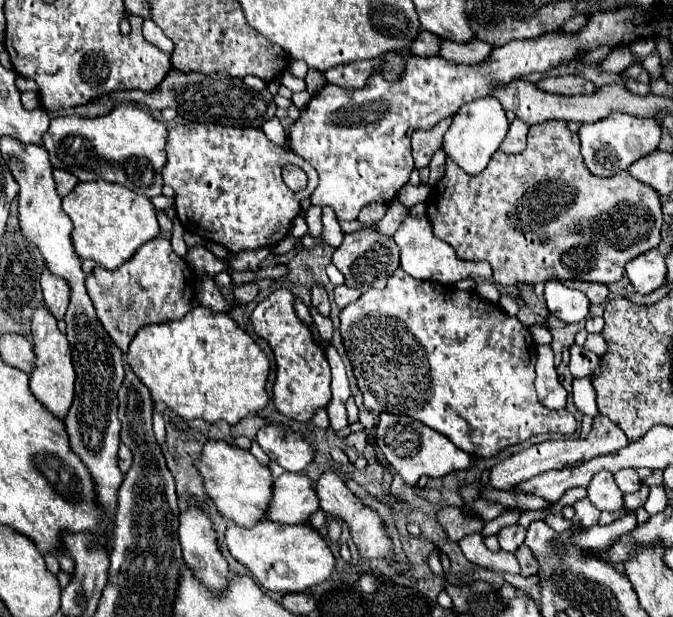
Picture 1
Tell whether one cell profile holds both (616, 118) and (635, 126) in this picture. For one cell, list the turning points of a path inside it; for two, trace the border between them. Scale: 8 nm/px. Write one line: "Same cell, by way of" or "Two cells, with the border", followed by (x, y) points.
Same cell, by way of (633, 131)

